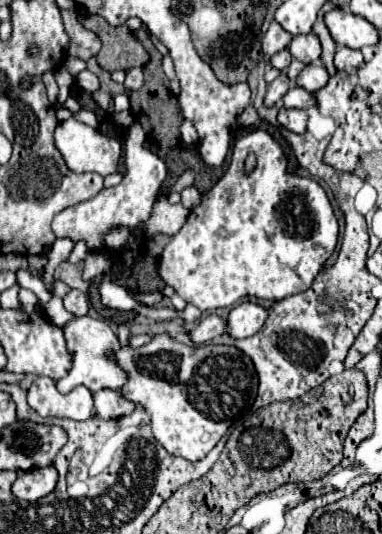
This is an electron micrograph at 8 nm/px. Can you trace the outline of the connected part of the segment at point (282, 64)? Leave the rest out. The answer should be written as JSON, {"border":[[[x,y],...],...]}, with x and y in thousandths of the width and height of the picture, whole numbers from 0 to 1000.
{"border":[[[738,92],[738,96],[728,96],[717,107],[712,107],[712,125],[723,125],[723,129],[749,129],[754,122],[759,122],[759,114],[764,114],[764,103],[759,103],[759,96],[754,92]]]}

